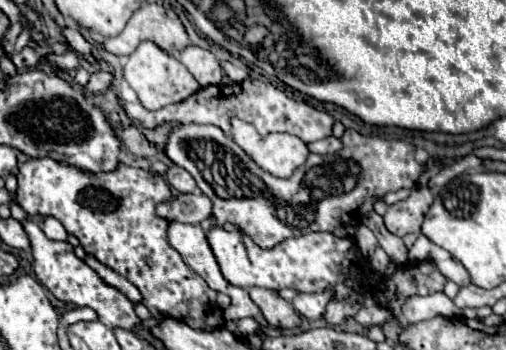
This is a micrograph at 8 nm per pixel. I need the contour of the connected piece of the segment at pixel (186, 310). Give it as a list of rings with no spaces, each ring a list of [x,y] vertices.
[[[44,157],[44,159],[26,161],[24,165],[18,167],[16,175],[18,175],[18,191],[16,191],[18,205],[30,215],[56,217],[70,235],[78,237],[86,253],[94,255],[100,263],[128,277],[140,289],[144,305],[152,311],[154,317],[158,317],[160,313],[168,313],[178,321],[186,321],[186,325],[190,325],[192,329],[202,329],[202,331],[214,331],[224,325],[222,311],[216,303],[216,291],[210,289],[206,281],[182,261],[180,253],[174,247],[170,247],[166,237],[170,221],[156,217],[156,205],[174,199],[168,183],[158,173],[142,171],[126,163],[120,163],[118,169],[114,171],[88,173],[72,165],[62,165],[50,157]]]

